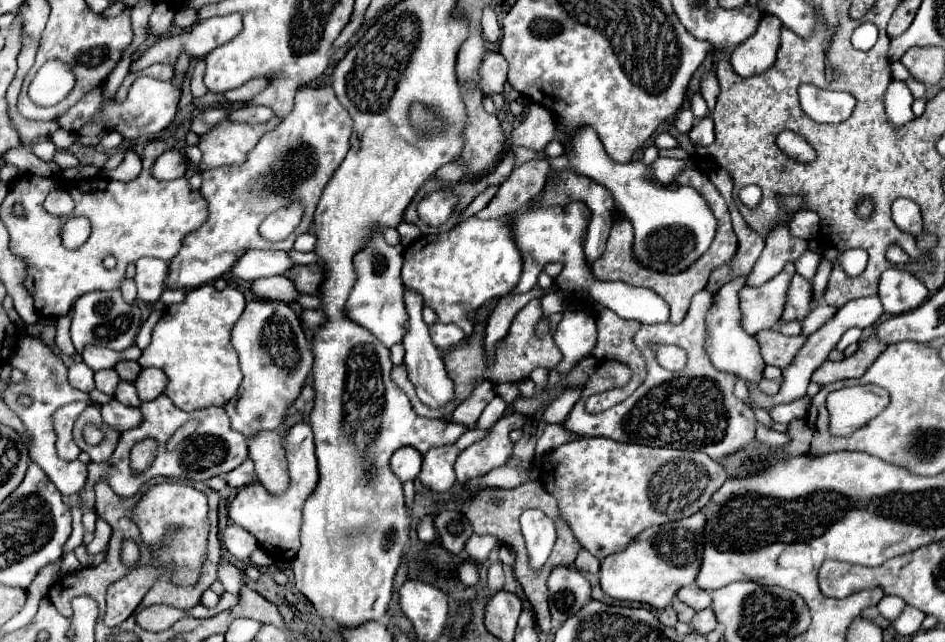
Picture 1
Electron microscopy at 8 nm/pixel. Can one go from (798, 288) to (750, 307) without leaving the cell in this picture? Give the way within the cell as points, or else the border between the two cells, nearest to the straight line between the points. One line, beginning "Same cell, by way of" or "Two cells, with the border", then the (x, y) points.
Two cells, with the border (780, 319), (784, 311), (784, 302), (786, 299), (786, 292), (790, 280), (793, 278), (793, 275), (795, 275), (796, 272)

